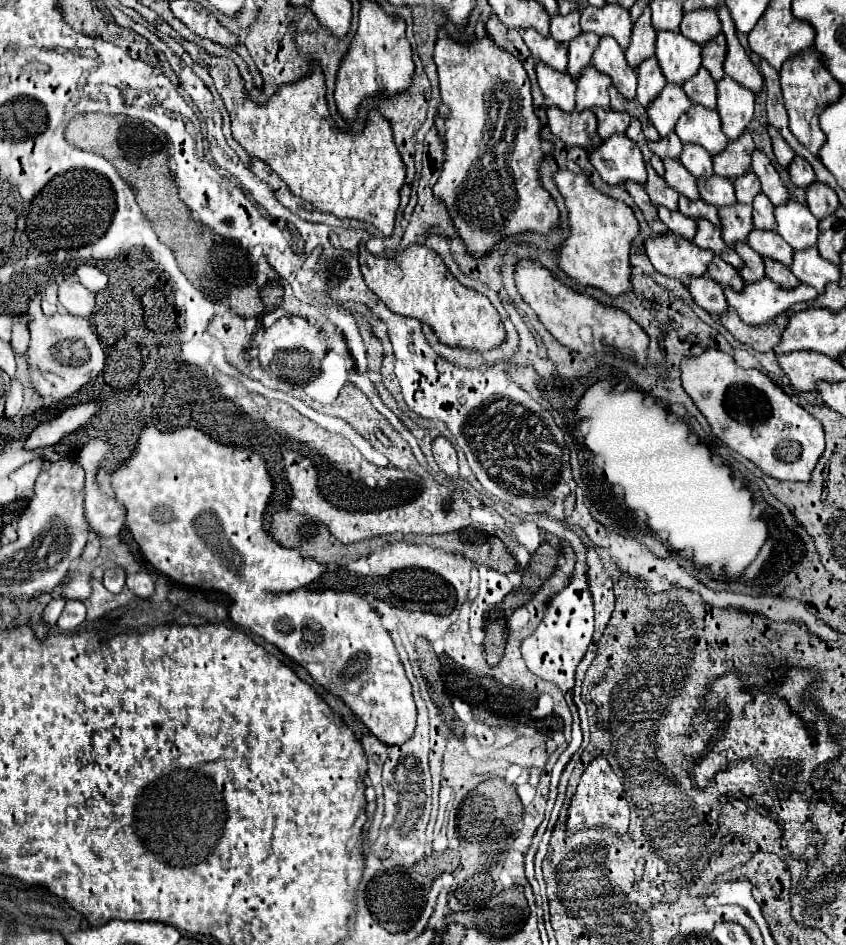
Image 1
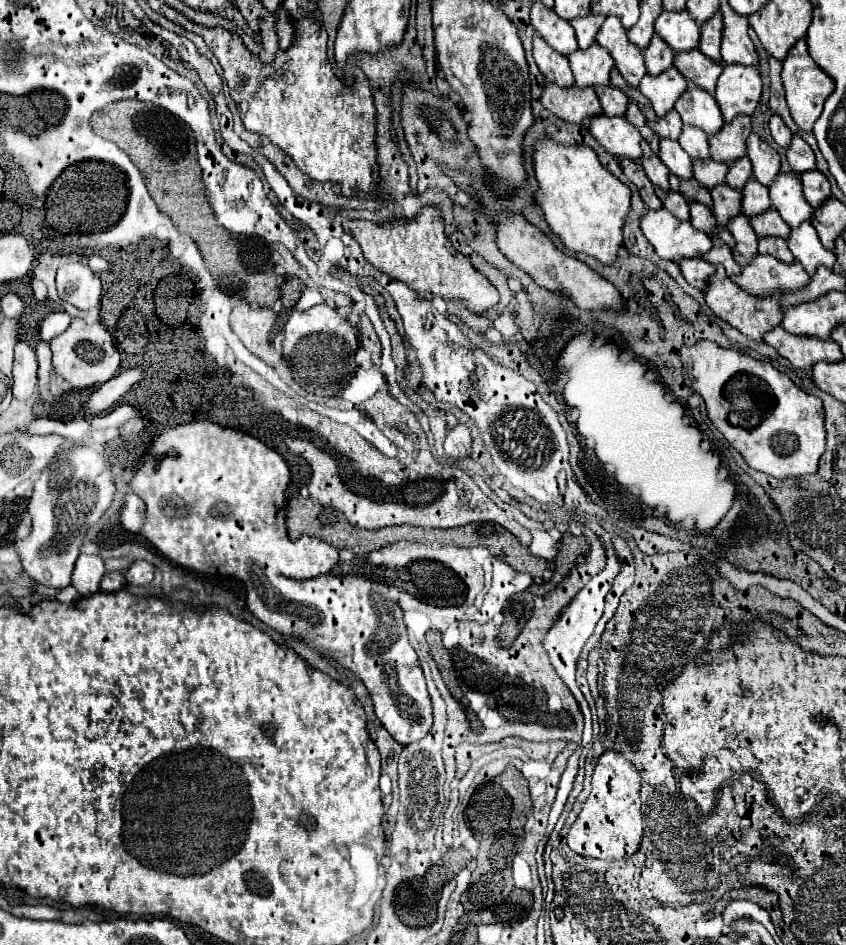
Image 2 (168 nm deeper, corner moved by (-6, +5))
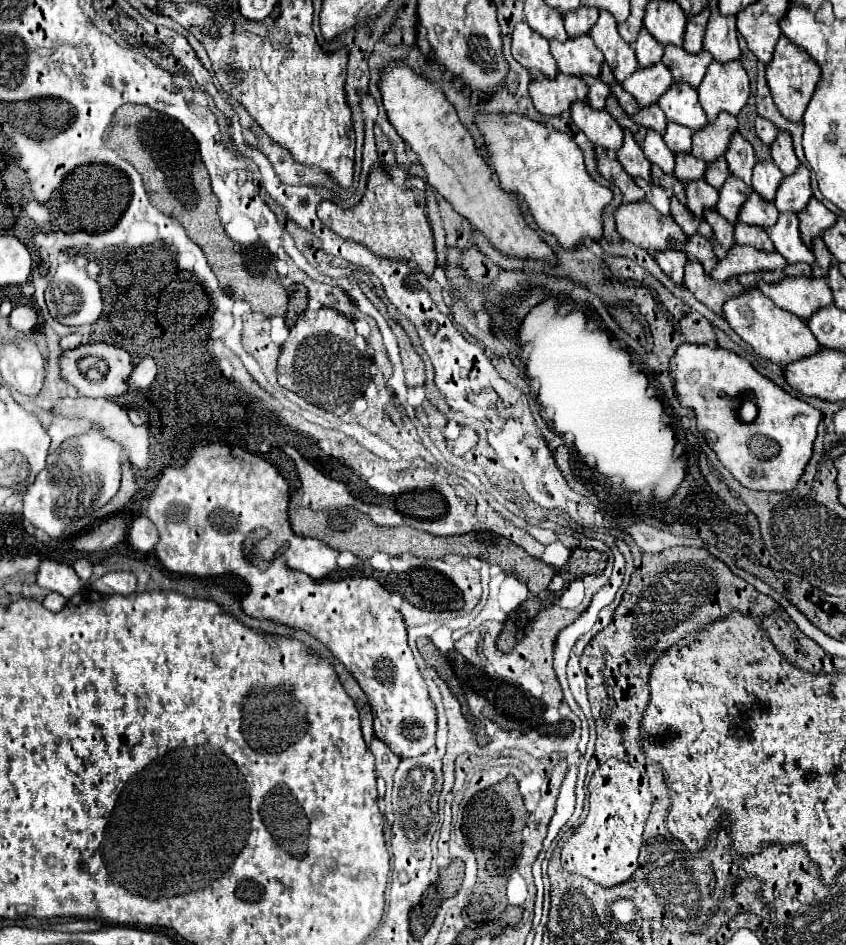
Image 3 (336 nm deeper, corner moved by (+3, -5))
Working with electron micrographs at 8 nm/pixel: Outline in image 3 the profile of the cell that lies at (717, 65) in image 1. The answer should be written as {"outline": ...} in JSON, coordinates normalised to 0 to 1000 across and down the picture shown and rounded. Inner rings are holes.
{"outline":[[[832,10],[832,14],[827,14],[823,18],[813,18],[813,26],[811,26],[811,35],[809,35],[809,52],[813,56],[823,58],[830,54],[830,41],[835,35],[837,16],[839,16],[839,12]]]}

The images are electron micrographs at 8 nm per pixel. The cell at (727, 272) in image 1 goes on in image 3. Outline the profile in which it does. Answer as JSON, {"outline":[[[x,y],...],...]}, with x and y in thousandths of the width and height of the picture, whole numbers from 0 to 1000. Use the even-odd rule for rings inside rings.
{"outline":[[[823,249],[823,251],[816,251],[811,257],[809,257],[809,266],[816,274],[825,274],[832,283],[832,287],[839,291],[844,285],[846,285],[846,270],[842,266],[842,257],[837,253],[832,253],[830,249]]]}

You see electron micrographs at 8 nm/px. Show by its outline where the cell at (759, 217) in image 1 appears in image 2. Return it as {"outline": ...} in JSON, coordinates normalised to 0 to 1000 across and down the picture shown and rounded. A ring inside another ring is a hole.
{"outline":[[[885,189],[885,194],[881,194],[878,202],[876,202],[878,211],[876,211],[876,225],[881,225],[883,230],[897,228],[902,223],[907,223],[911,219],[911,211],[909,211],[909,200],[900,194],[895,194],[895,189]]]}

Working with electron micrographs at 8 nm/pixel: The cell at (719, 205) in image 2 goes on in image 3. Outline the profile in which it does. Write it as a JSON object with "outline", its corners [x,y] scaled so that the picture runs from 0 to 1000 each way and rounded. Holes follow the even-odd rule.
{"outline":[[[818,192],[818,196],[811,196],[813,206],[813,221],[823,228],[825,234],[832,234],[835,221],[846,221],[849,202],[842,200],[835,192]]]}

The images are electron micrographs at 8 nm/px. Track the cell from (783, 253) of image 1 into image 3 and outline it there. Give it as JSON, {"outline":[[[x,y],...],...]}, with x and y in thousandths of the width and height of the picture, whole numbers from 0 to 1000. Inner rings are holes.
{"outline":[[[889,204],[889,208],[884,208],[884,213],[879,215],[879,221],[875,223],[872,234],[910,242],[920,234],[920,221],[915,217],[908,217],[901,208],[894,208],[894,204]]]}

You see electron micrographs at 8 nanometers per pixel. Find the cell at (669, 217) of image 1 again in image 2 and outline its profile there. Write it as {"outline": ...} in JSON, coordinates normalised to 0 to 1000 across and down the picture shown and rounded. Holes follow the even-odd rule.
{"outline":[[[774,198],[777,208],[784,213],[784,219],[791,221],[796,228],[800,228],[805,234],[814,234],[814,217],[810,213],[810,208],[800,202],[781,202],[781,198]]]}

